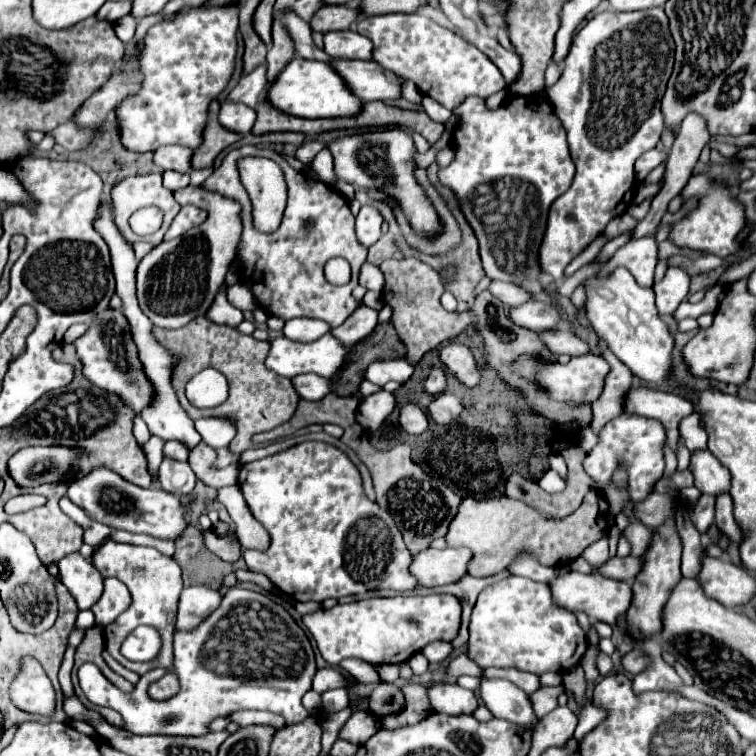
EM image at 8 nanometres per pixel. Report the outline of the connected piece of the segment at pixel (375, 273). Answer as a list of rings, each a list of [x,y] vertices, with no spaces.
[[[363,264],[361,268],[361,274],[359,274],[359,284],[365,288],[365,290],[373,290],[373,292],[381,292],[383,290],[383,274],[377,266],[373,264]]]

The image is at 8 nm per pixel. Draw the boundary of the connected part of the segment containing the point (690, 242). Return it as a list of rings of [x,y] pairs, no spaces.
[[[695,176],[687,182],[685,190],[683,190],[683,196],[685,200],[691,198],[693,194],[701,194],[701,202],[699,202],[699,208],[693,210],[687,218],[683,218],[681,222],[673,224],[671,228],[671,234],[669,234],[669,240],[675,242],[677,246],[689,246],[689,248],[695,248],[695,250],[703,250],[703,252],[709,252],[709,254],[715,254],[719,258],[725,258],[733,252],[737,252],[739,244],[735,240],[737,232],[745,226],[745,212],[743,212],[743,206],[739,200],[731,198],[727,186],[723,188],[717,188],[713,190],[711,188],[711,180],[705,178],[705,176]]]

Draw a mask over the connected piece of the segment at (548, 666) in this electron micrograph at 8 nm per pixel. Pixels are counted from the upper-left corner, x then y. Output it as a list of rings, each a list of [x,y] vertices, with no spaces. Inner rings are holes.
[[[511,576],[487,586],[473,608],[469,622],[467,656],[481,668],[517,668],[533,674],[565,674],[575,668],[587,650],[587,636],[573,612],[551,602],[547,584]]]

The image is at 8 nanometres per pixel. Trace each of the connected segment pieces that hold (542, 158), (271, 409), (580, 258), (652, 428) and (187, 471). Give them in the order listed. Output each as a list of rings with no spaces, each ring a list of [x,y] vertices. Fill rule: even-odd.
[[[545,94],[513,96],[495,112],[487,112],[483,98],[473,96],[467,98],[455,114],[461,116],[461,124],[453,130],[457,156],[447,168],[441,168],[439,180],[459,196],[461,210],[479,238],[479,254],[487,276],[513,282],[523,286],[531,296],[539,296],[543,292],[539,282],[539,246],[547,230],[547,214],[551,202],[571,186],[575,176],[575,164],[569,154],[565,130]]]
[[[203,316],[195,318],[195,322],[189,322],[179,330],[157,328],[155,334],[161,346],[169,350],[171,356],[177,360],[173,368],[179,370],[179,388],[185,388],[185,384],[193,378],[193,374],[205,368],[215,368],[227,378],[229,382],[227,408],[211,408],[211,410],[195,408],[195,420],[207,418],[207,416],[233,418],[237,426],[237,434],[229,444],[229,452],[233,454],[245,452],[247,448],[253,446],[251,442],[253,434],[273,430],[293,416],[299,398],[291,386],[291,380],[277,376],[275,372],[267,370],[263,364],[269,352],[269,342],[259,342],[251,336],[239,334],[235,328],[213,324]]]
[[[598,236],[581,254],[575,257],[571,263],[565,268],[564,275],[572,276],[579,268],[593,261],[598,255],[602,247],[608,242],[607,238]]]
[[[621,414],[605,424],[605,428],[599,432],[597,446],[587,454],[583,468],[591,476],[591,480],[597,484],[597,490],[605,490],[611,484],[611,476],[619,466],[627,470],[627,494],[633,502],[643,502],[653,492],[655,482],[661,478],[665,468],[665,426],[659,420],[643,418],[643,416],[631,416]]]
[[[163,458],[159,467],[159,486],[171,494],[189,494],[196,486],[197,477],[188,461],[179,462]]]

